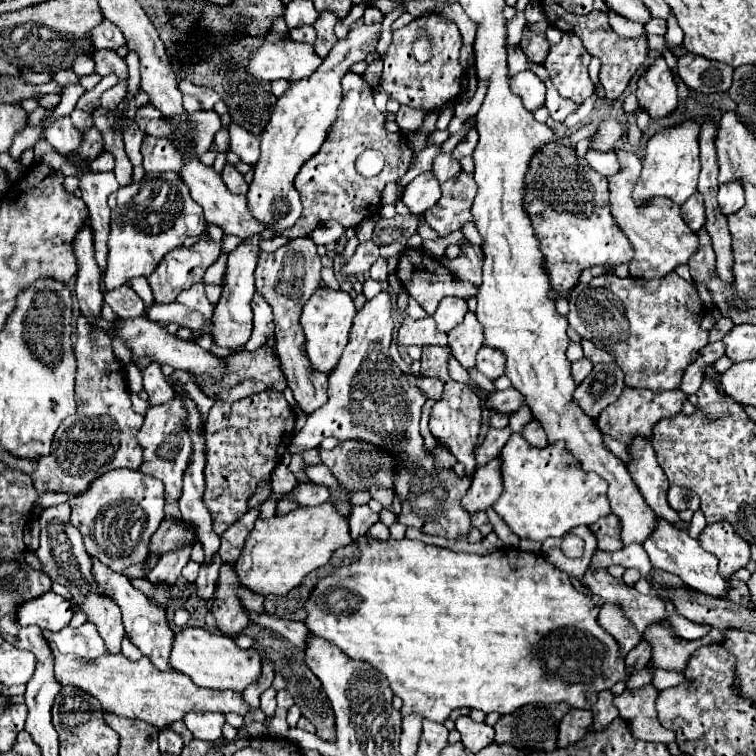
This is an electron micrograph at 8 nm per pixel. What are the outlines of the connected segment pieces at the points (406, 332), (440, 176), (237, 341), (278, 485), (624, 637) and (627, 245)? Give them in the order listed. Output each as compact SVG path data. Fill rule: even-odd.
M402 289L400 297L398 297L398 307L402 309L402 315L404 315L404 323L402 327L398 329L398 345L402 347L410 347L410 345L440 345L440 347L446 347L448 345L448 335L438 331L436 329L436 321L432 317L424 317L420 321L414 321L406 315L406 293Z
M440 153L434 161L432 173L438 179L438 183L444 183L446 179L454 177L458 173L458 169L460 169L460 163L452 159L452 153Z
M246 239L236 251L228 253L228 269L226 269L226 285L222 289L222 297L218 301L218 305L214 307L214 315L212 315L212 337L214 343L218 347L226 347L226 349L240 349L242 345L246 345L246 341L250 339L252 333L252 307L250 307L250 299L254 295L254 267L256 267L256 259L258 259L258 243L260 239Z
M280 463L273 470L271 482L274 493L286 494L297 484L297 479L287 466Z
M604 603L600 607L600 615L598 615L598 623L610 633L614 635L614 639L620 643L621 655L625 657L629 651L634 649L642 637L638 635L638 631L632 627L630 619L626 617L626 613L622 613L624 609L612 603Z
M546 141L538 147L526 173L524 211L528 213L534 235L544 255L544 267L550 275L550 287L566 293L580 273L594 265L620 265L634 257L630 239L618 227L610 213L608 181L594 171L586 159L578 159L576 147Z

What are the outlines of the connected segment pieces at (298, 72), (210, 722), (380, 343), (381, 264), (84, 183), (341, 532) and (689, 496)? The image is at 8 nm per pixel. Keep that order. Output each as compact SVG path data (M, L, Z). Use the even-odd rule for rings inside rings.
M288 39L286 43L264 41L248 59L244 71L260 81L298 81L312 75L322 59L314 55L312 45L300 45Z
M190 711L184 717L186 727L194 735L194 739L200 741L216 741L222 735L224 721L226 719L222 713L210 713L210 711Z
M386 291L356 313L350 329L350 341L340 357L338 367L328 377L328 401L306 419L306 425L290 441L290 455L306 449L320 447L324 437L338 441L358 439L382 447L394 455L394 491L402 501L402 513L398 521L406 527L416 527L428 535L440 535L446 539L464 539L470 529L470 515L462 511L460 499L470 487L468 477L458 477L452 469L436 469L434 457L424 447L420 435L420 411L426 403L426 395L420 387L408 383L396 361L392 361L388 349L394 333L392 303Z
M380 257L380 259L372 265L370 277L372 277L374 281L380 281L380 283L384 283L384 281L388 279L388 265L386 265L386 259Z
M84 171L78 175L82 201L88 207L88 225L94 235L94 257L100 265L100 271L106 271L108 257L108 233L110 233L110 207L108 195L114 193L120 185L112 173L90 173Z
M332 503L320 507L300 507L286 517L256 519L254 529L246 537L240 559L234 565L238 581L256 595L288 595L302 579L328 563L338 547L352 543L348 533L348 519L334 511Z
M670 487L668 489L668 503L676 511L684 511L684 509L698 511L700 509L698 495L694 495L694 491L684 489L684 487Z

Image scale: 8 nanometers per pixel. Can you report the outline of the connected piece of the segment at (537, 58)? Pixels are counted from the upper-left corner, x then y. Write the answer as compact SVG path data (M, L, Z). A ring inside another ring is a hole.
M524 29L522 31L522 41L520 41L520 47L522 51L526 53L528 61L536 63L536 65L544 65L544 59L548 55L548 39L544 33L536 33L536 31L530 31L530 29Z

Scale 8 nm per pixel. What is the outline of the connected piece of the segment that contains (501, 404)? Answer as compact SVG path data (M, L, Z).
M510 387L506 391L494 391L484 401L484 407L488 411L498 411L498 413L504 413L504 415L512 415L522 405L524 405L522 395L518 395L518 391L514 391L514 387Z

